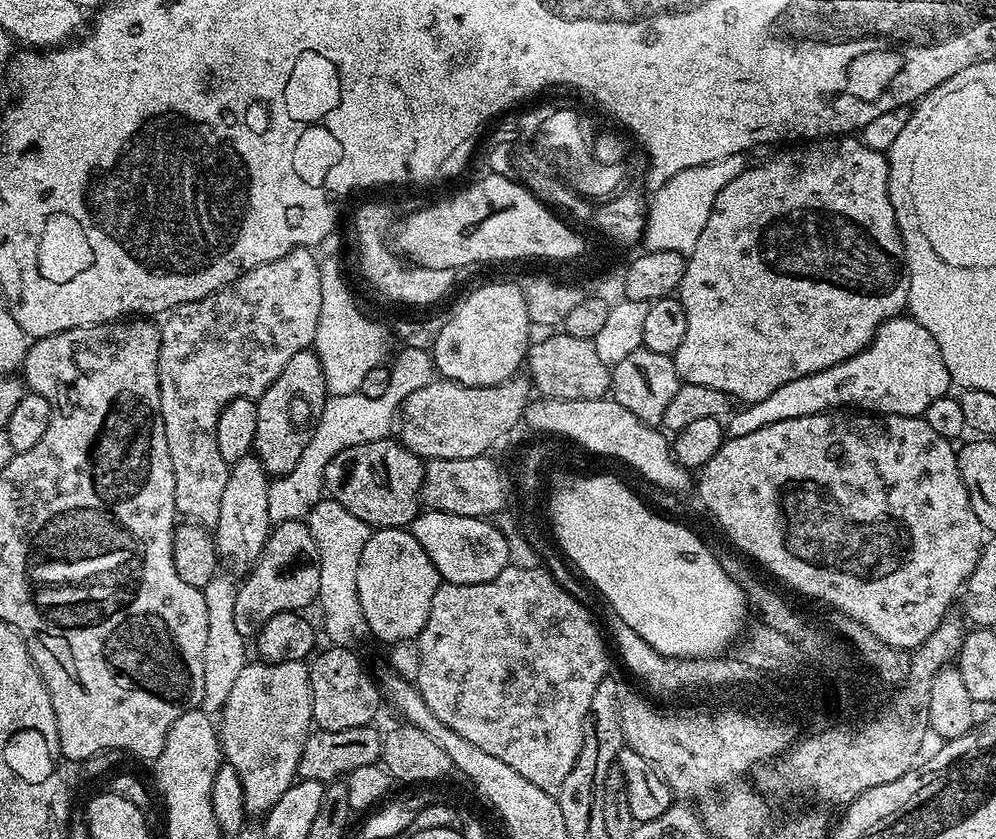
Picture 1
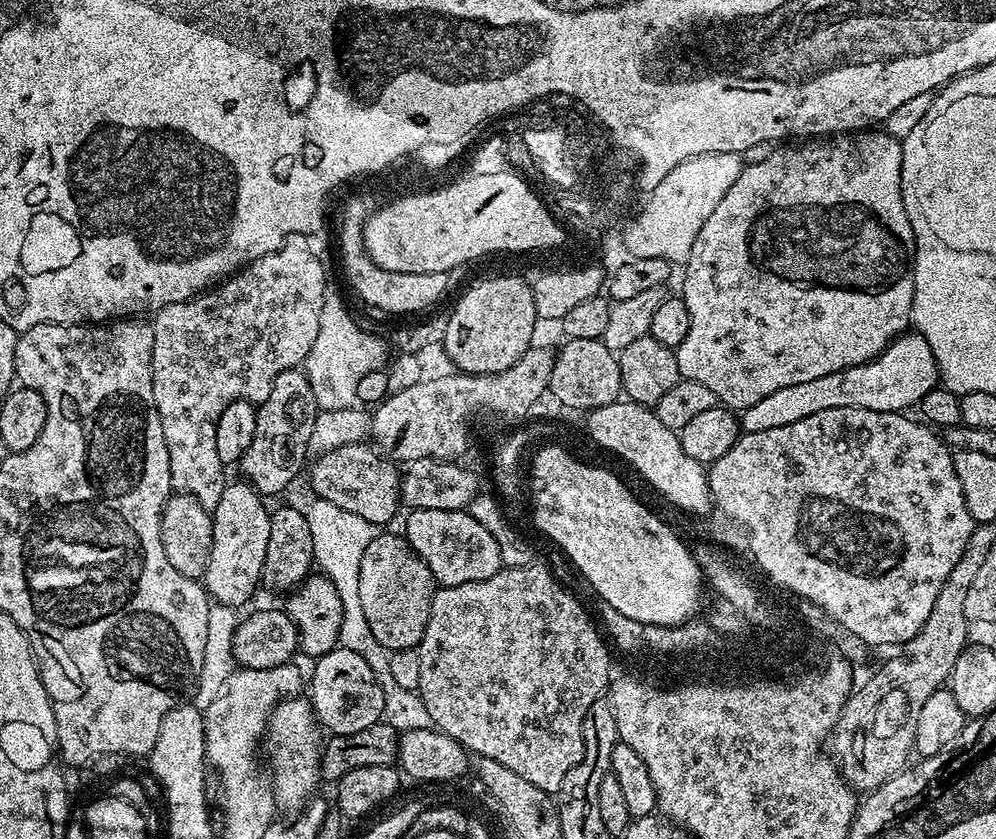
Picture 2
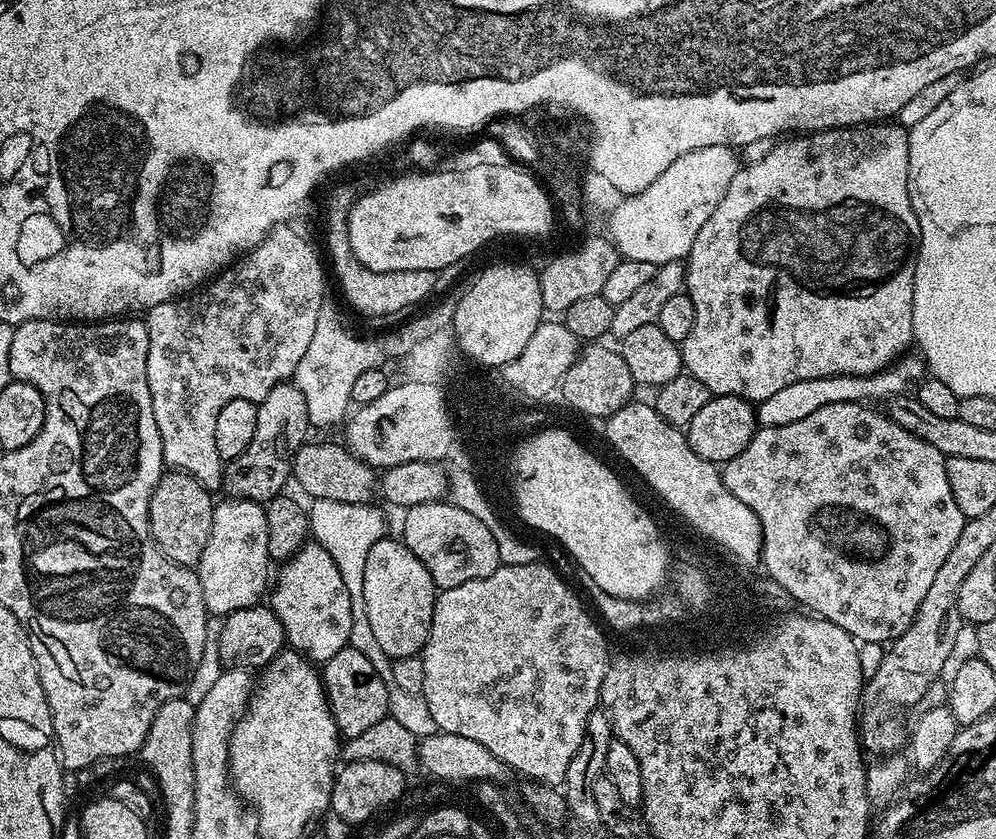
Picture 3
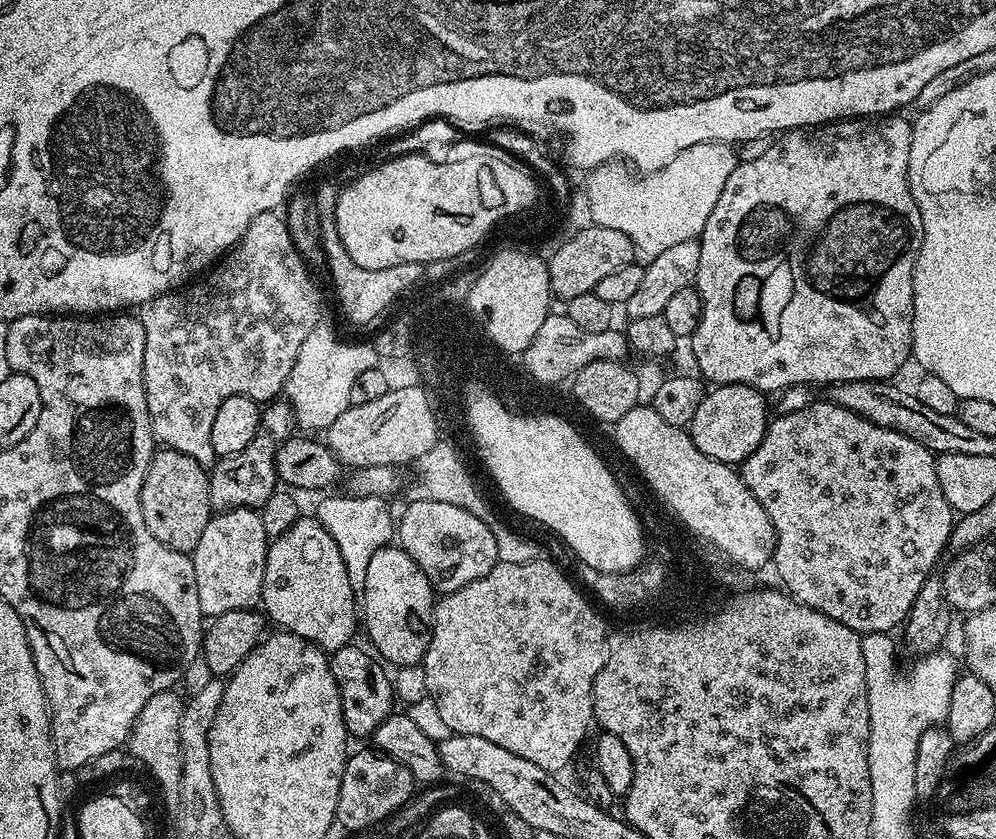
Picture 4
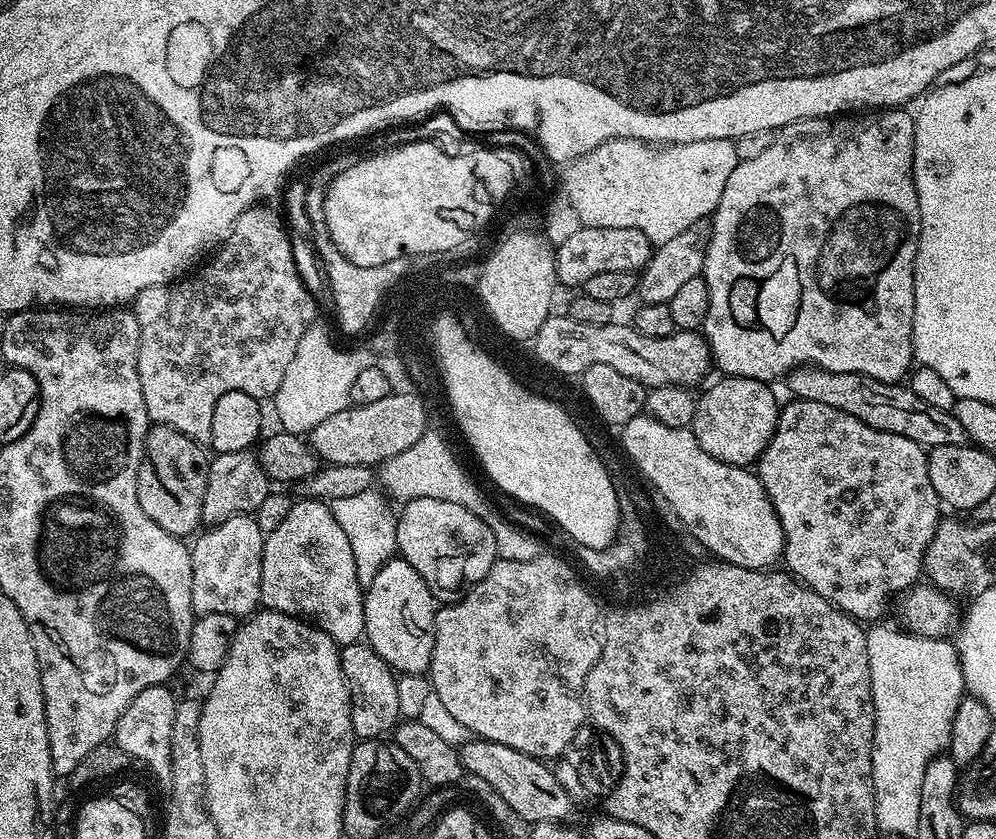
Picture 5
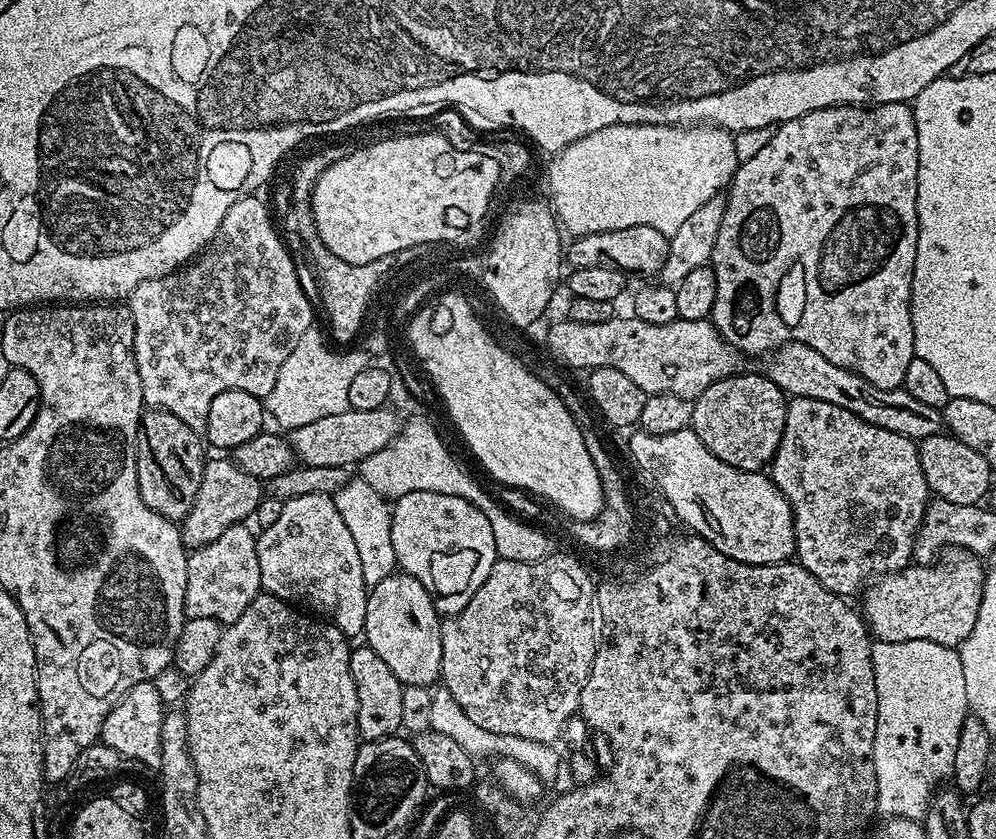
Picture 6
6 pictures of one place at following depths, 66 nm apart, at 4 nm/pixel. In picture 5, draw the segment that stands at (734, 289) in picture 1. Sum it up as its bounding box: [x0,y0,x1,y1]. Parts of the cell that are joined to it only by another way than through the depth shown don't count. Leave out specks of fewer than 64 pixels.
[702,107,920,384]

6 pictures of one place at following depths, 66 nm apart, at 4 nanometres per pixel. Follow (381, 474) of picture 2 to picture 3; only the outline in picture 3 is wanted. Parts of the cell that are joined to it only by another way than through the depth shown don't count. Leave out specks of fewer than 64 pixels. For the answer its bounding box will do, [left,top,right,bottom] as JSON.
[291,442,378,504]

